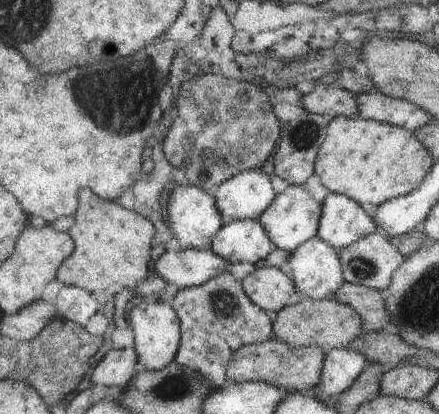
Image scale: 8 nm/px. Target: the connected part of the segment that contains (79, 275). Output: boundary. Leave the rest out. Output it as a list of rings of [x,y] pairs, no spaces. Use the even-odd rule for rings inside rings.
[[[92,190],[80,192],[80,210],[76,224],[70,230],[76,238],[76,254],[64,261],[59,268],[57,280],[71,287],[82,287],[94,291],[108,291],[115,288],[137,287],[146,280],[150,266],[150,250],[158,240],[155,224],[144,214],[102,200]]]

